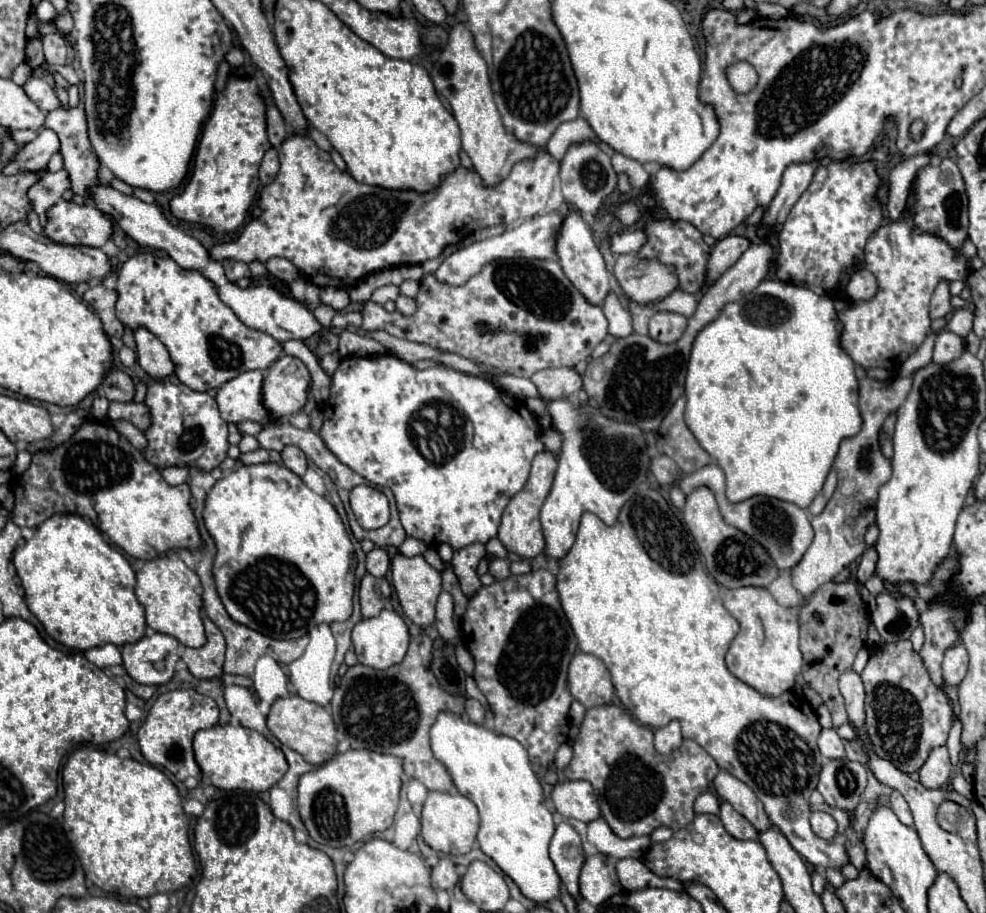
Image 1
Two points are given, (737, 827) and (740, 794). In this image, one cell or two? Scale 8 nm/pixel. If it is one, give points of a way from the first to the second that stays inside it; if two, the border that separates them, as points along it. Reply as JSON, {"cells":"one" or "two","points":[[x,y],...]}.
{"cells":"two","points":[[722,801],[730,803],[740,815],[748,819],[759,834]]}

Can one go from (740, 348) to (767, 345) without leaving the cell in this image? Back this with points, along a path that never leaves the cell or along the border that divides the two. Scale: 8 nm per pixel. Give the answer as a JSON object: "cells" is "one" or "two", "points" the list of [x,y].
{"cells":"one","points":[[754,347]]}

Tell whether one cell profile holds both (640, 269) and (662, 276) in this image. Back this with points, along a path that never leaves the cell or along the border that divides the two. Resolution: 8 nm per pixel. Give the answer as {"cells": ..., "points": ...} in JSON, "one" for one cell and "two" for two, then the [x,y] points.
{"cells":"one","points":[[651,272]]}

